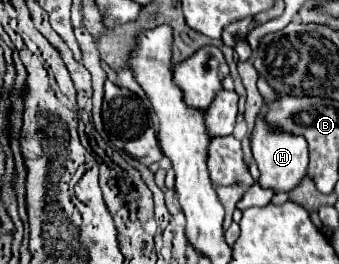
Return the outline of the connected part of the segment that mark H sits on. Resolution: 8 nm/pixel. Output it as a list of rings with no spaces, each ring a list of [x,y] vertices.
[[[260,113],[256,117],[256,125],[254,125],[250,143],[252,143],[252,155],[254,155],[256,165],[260,169],[258,183],[262,187],[270,187],[274,191],[290,191],[306,175],[306,167],[308,167],[308,145],[306,145],[306,139],[300,137],[300,135],[294,135],[290,131],[284,131],[280,127],[272,127],[266,121],[264,113]]]

